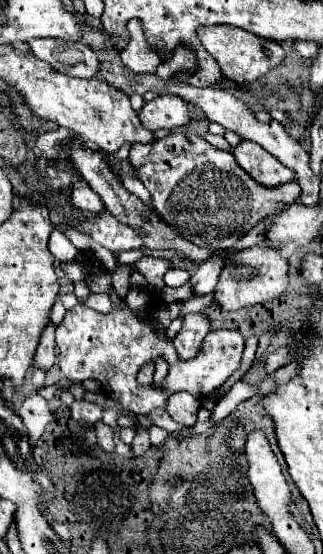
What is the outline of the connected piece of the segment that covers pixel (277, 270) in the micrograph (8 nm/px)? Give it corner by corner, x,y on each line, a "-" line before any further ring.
272,244
246,248
226,260
222,274
220,274
220,280
216,284
216,290
214,290
216,302
226,310
238,310
244,306
254,306
254,304
278,300
288,288
288,274
290,274
288,260

